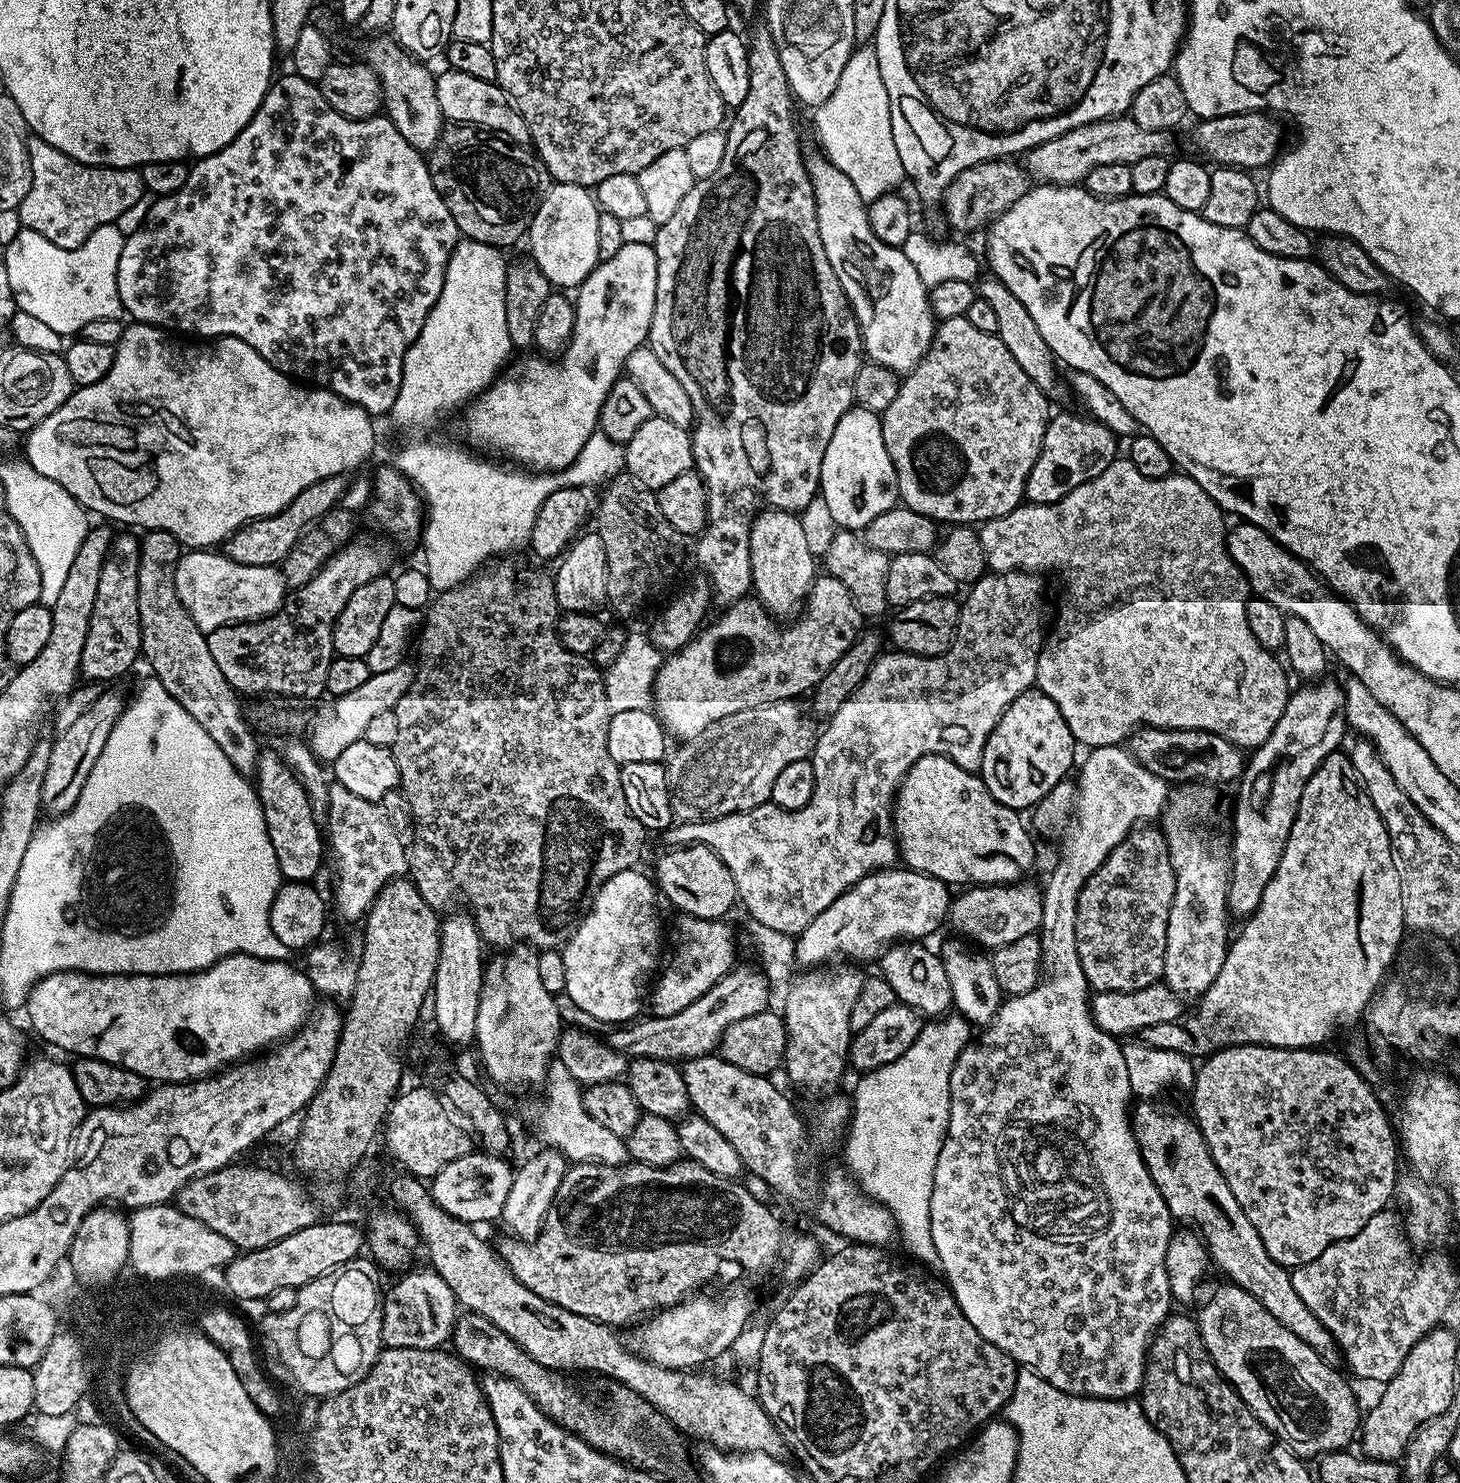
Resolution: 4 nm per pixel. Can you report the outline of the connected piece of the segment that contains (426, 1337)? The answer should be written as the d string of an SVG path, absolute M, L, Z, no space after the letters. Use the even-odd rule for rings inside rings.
M409 1271L401 1275L392 1289L383 1293L384 1309L382 1310L382 1338L390 1348L439 1348L453 1339L453 1328L458 1319L456 1296L437 1272Z

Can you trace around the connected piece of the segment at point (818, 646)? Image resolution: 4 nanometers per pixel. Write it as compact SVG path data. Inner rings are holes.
M827 574L817 575L812 581L802 611L791 622L785 623L788 624L785 628L755 598L735 600L721 612L724 613L712 625L709 623L701 627L685 648L669 655L656 675L654 711L664 725L665 733L673 737L676 735L680 742L693 740L718 718L738 714L738 710L750 710L754 706L779 700L796 700L803 692L811 693L842 654L850 650L856 637L862 632L862 617L856 609L850 590L846 590L846 586L838 582L838 578Z

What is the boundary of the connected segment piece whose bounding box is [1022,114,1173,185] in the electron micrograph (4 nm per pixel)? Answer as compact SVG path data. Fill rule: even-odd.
M1131 115L1112 116L1109 120L1090 122L1086 126L1078 126L1074 130L1066 130L1066 134L1058 134L1058 138L1050 138L1050 142L1042 142L1029 152L1023 153L1022 167L1036 184L1074 184L1079 185L1094 170L1094 166L1106 166L1109 162L1133 164L1138 158L1151 156L1171 157L1173 137L1158 130L1142 130Z

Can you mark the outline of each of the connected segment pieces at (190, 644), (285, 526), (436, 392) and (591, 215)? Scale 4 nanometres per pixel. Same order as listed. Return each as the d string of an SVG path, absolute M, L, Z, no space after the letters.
M145 531L139 537L140 557L138 558L138 618L140 619L140 629L142 630L142 642L140 650L143 659L148 659L148 664L152 667L151 675L166 686L166 690L210 734L210 738L217 744L218 750L230 758L230 766L238 770L238 774L252 778L256 775L256 764L260 760L262 745L256 741L257 733L253 725L246 719L245 709L240 709L241 697L226 682L226 677L222 675L222 670L218 670L218 662L210 655L210 646L205 632L196 625L194 618L182 606L182 598L178 598L178 586L174 582L174 574L178 570L178 562L182 555L182 546L174 538L174 534L169 532Z
M344 476L322 478L322 482L314 482L314 486L306 486L290 506L278 510L278 514L270 514L266 518L251 520L244 524L233 535L228 537L222 545L222 551L234 562L242 562L242 566L270 566L283 565L284 560L294 550L294 546L321 520L327 512L339 505L342 494L346 490L348 480Z
M461 239L450 254L442 294L418 338L406 350L402 386L390 419L400 428L428 428L439 416L463 409L492 385L513 351L506 330L505 253L493 244Z
M555 183L549 190L542 205L535 212L531 226L526 236L530 242L530 256L539 269L542 270L548 283L553 287L569 290L578 288L600 262L598 248L598 220L600 216L599 205L595 201L593 193L586 188L574 186L572 183Z

